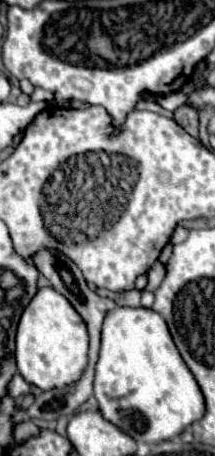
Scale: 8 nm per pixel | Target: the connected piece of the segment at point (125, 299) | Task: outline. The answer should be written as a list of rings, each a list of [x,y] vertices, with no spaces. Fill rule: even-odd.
[[[131,288],[125,292],[111,292],[109,294],[119,306],[139,306],[139,298],[141,298],[141,290]]]

